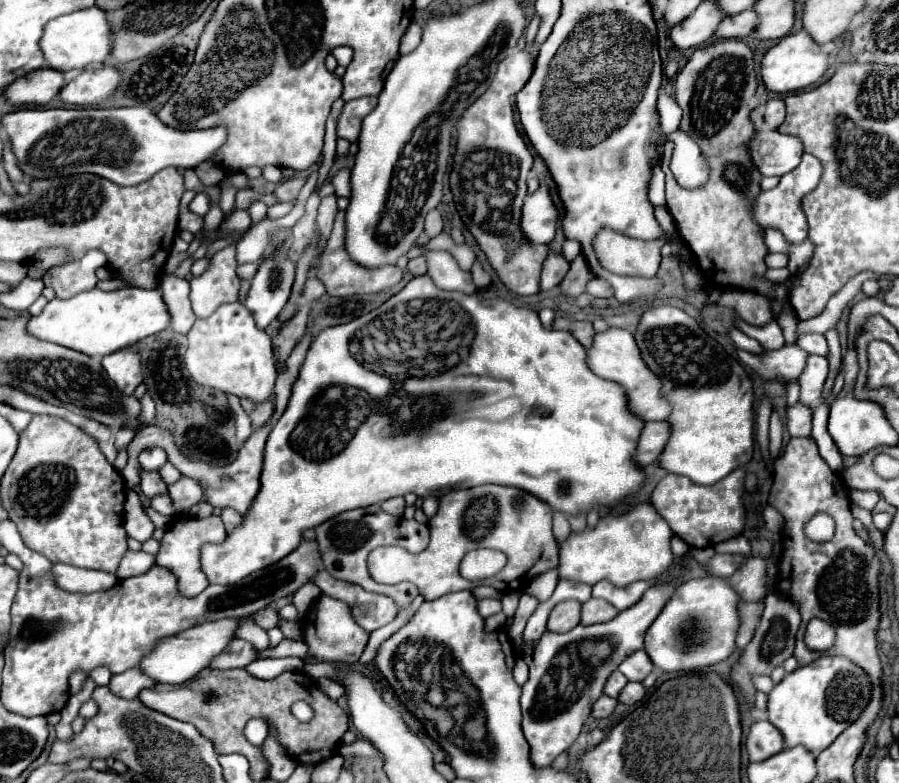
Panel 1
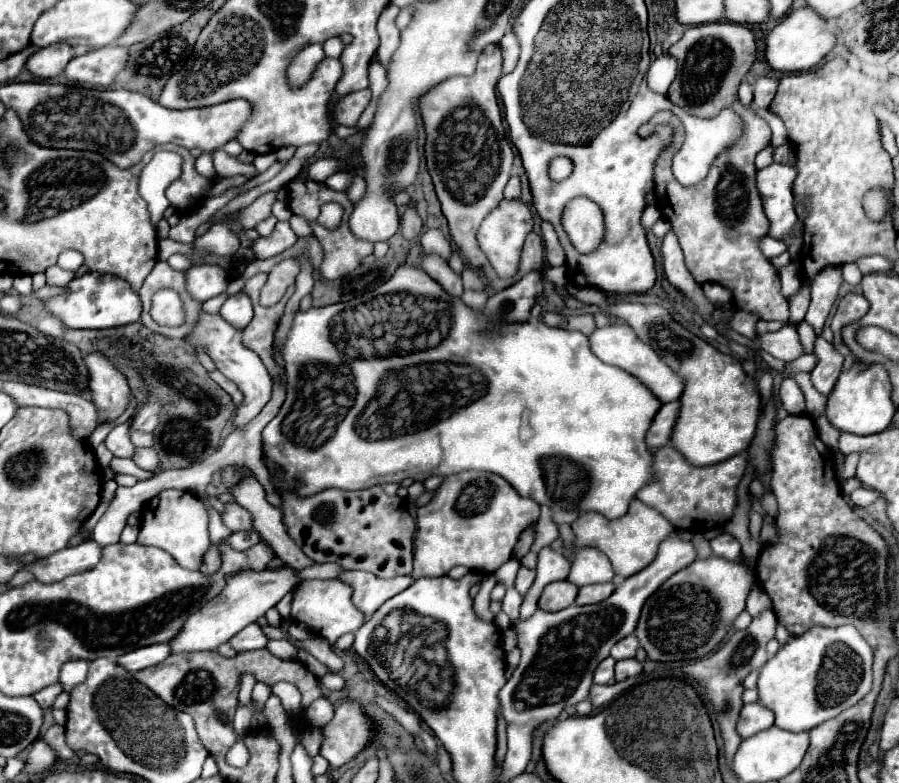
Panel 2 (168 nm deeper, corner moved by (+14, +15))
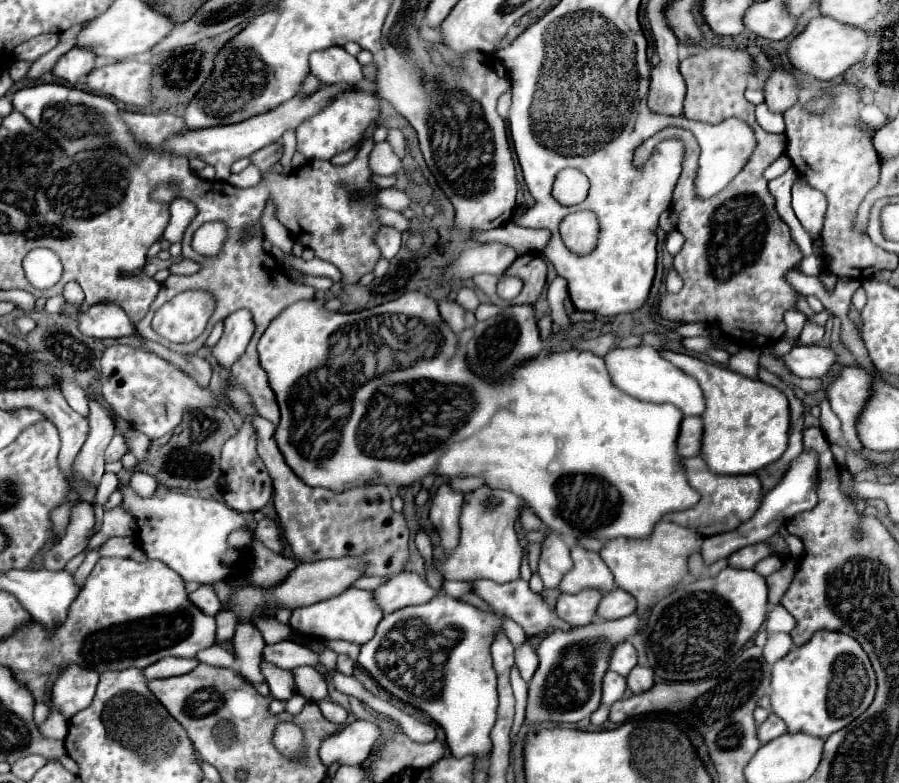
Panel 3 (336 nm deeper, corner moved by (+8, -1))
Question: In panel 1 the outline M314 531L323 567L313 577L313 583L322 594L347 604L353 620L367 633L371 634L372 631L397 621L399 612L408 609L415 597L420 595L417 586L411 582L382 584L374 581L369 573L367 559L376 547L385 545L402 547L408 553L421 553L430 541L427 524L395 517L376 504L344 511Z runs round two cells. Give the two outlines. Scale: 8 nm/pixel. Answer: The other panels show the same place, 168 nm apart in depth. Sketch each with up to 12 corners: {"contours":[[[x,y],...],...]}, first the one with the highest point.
{"contours":[[[376,504],[344,511],[314,531],[335,579],[391,597],[401,611],[420,595],[411,582],[369,573],[376,547],[421,553],[427,524]],[[313,577],[322,594],[347,604],[369,634],[397,621],[391,597],[335,579]]]}

